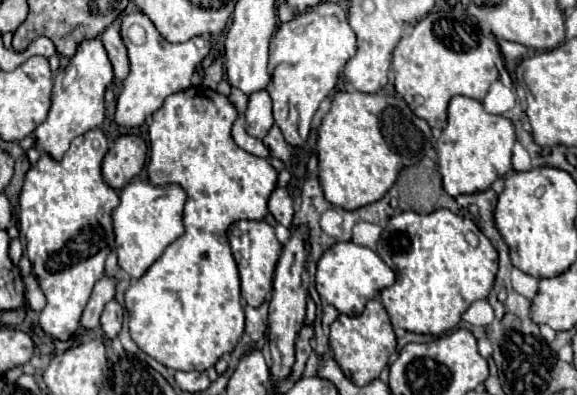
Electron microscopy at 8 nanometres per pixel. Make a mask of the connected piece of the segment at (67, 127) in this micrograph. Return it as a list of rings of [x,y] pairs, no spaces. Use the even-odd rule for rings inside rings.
[[[100,36],[80,42],[74,58],[70,58],[68,66],[62,72],[57,72],[54,77],[48,118],[34,132],[38,146],[48,152],[54,160],[60,160],[76,136],[100,126],[105,118],[106,86],[112,84],[112,80],[112,64],[108,60],[104,44],[100,42]]]

